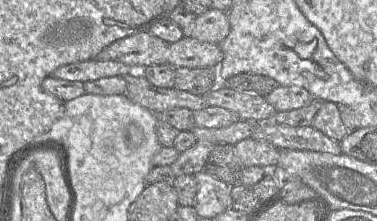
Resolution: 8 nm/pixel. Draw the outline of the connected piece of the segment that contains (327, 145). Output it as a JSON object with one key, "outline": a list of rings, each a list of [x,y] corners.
{"outline":[[[259,122],[253,137],[271,143],[279,150],[309,150],[341,154],[340,142],[335,141],[315,127],[293,127],[275,122]]]}

